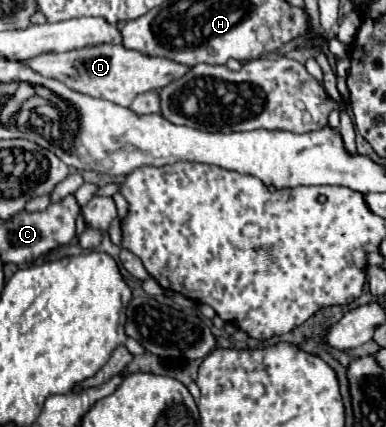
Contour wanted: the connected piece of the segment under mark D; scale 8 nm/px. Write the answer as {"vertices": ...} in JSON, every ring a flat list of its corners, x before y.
{"vertices":[[88,46,82,50,70,50,66,54,42,54,42,58,30,58,30,62,24,64,40,72,42,76,64,82,76,92,108,100,118,106,130,106,130,102,138,94,158,90,166,86,166,82,180,78,188,70,178,62,170,62,166,58,150,58,138,54,136,50,126,50,124,46]]}

